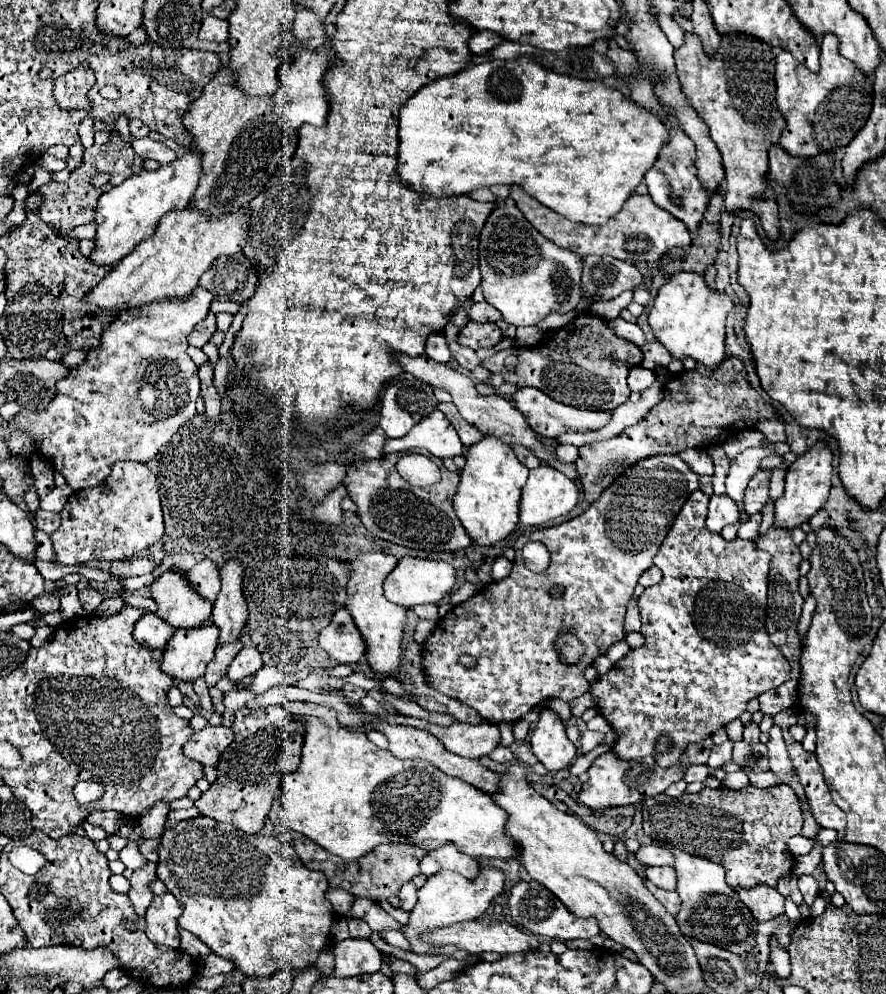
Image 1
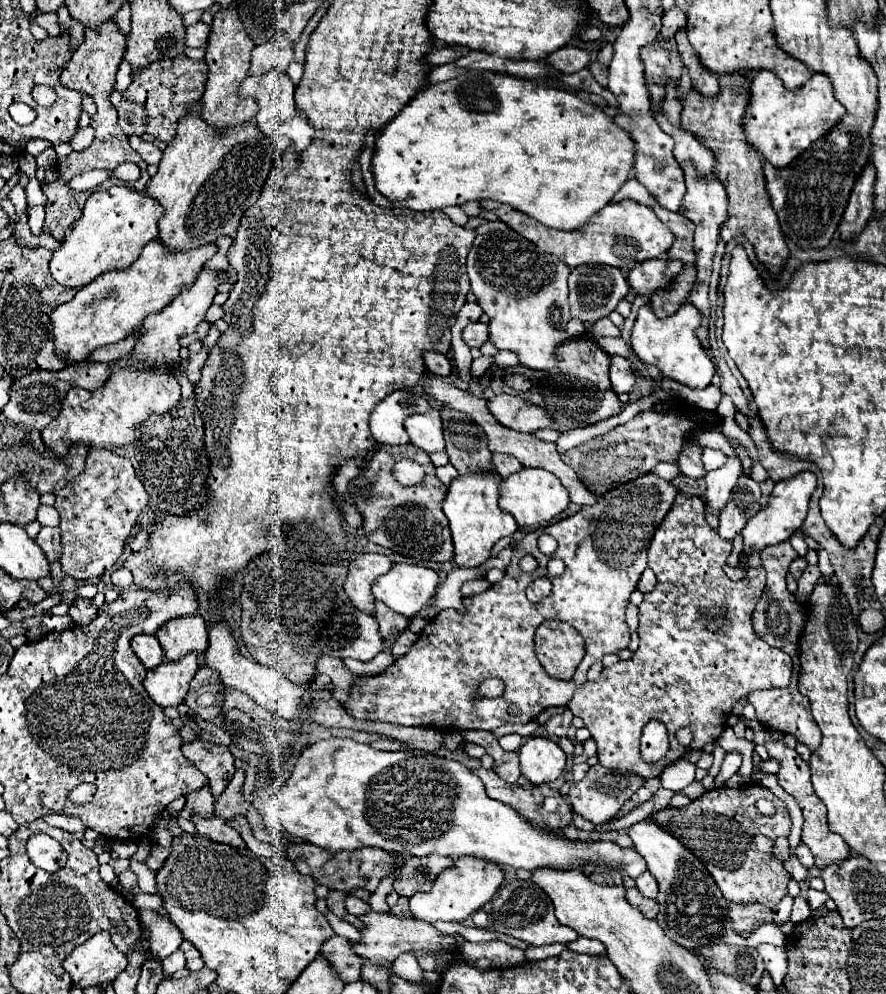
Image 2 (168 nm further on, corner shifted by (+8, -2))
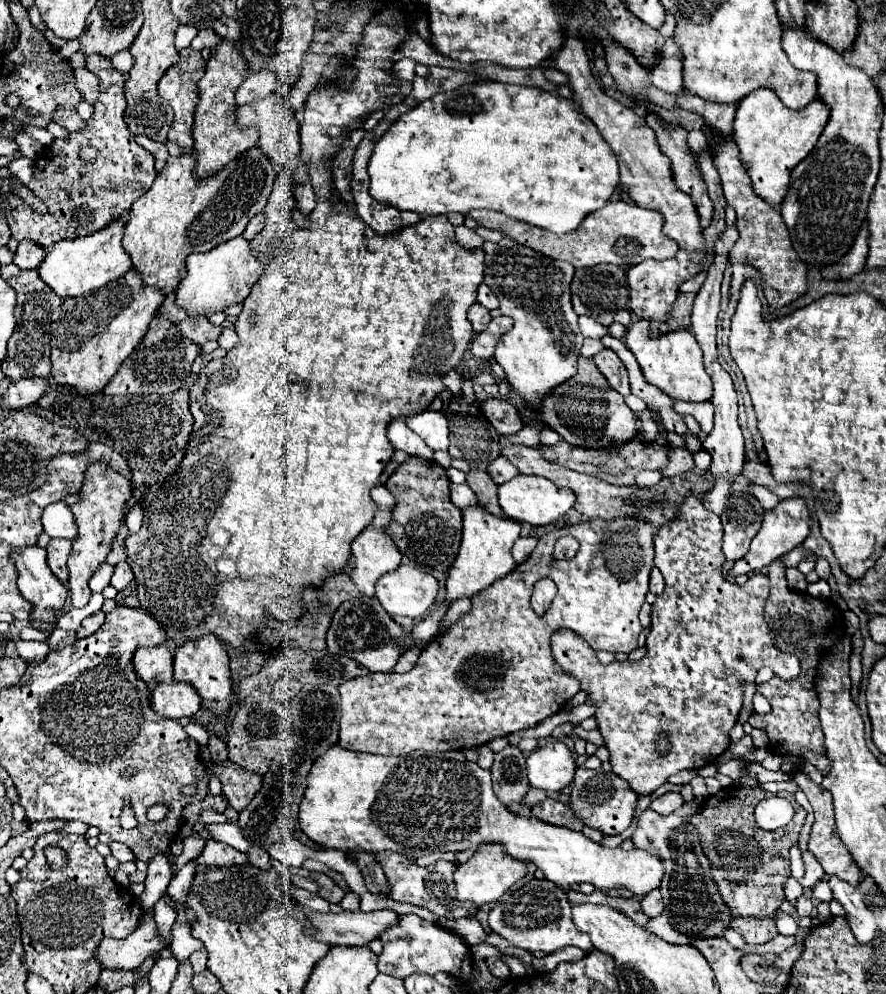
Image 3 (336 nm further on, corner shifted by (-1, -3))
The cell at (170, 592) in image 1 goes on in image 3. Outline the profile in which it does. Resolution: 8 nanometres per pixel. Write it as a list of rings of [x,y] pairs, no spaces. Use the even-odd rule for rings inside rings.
[[[202,635],[196,641],[186,641],[176,647],[174,651],[174,679],[176,681],[188,681],[202,697],[202,705],[206,709],[212,709],[214,713],[226,713],[234,695],[232,695],[232,679],[230,679],[230,661],[226,655],[226,649],[222,647],[220,639],[216,635]]]

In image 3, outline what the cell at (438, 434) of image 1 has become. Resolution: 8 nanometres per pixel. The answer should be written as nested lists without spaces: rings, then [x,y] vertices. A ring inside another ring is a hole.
[[[422,411],[418,415],[412,415],[406,419],[406,425],[418,433],[426,445],[434,451],[446,451],[450,445],[448,421],[442,411]]]

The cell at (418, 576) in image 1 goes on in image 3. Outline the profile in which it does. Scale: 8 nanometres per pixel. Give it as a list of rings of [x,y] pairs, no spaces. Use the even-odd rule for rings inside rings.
[[[412,565],[382,575],[376,581],[376,597],[390,615],[422,619],[438,595],[438,579]]]

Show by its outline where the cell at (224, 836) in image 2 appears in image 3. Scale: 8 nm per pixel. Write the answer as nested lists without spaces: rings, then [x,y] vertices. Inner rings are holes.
[[[206,841],[204,851],[196,859],[198,865],[242,865],[248,861],[248,855],[236,851],[234,847],[222,841]]]

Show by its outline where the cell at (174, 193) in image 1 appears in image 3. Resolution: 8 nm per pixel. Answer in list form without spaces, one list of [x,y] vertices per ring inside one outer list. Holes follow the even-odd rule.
[[[118,217],[110,225],[106,225],[104,229],[92,235],[78,237],[78,239],[66,239],[66,241],[58,241],[56,245],[52,245],[42,265],[38,267],[42,281],[46,281],[46,285],[50,285],[60,297],[76,297],[92,289],[100,289],[108,281],[116,281],[120,275],[132,269],[132,259],[122,247],[124,225],[126,221]]]

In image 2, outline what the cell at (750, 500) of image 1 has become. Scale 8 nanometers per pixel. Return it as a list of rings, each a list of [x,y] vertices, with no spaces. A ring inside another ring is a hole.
[[[739,476],[737,486],[733,488],[733,496],[729,504],[719,514],[719,536],[723,540],[733,540],[747,524],[751,516],[761,510],[761,488],[749,476]]]

